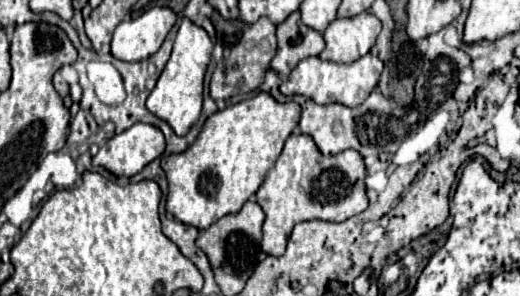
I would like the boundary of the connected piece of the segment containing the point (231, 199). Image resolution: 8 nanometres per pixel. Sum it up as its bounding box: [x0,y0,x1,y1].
[160,92,298,230]

